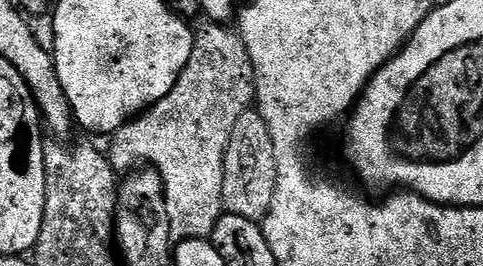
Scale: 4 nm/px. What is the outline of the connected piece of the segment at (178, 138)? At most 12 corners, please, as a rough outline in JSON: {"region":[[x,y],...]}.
{"region":[[194,29],[173,90],[110,137],[159,172],[175,238],[224,215],[225,150],[255,104],[243,37]]}

